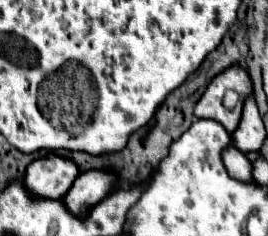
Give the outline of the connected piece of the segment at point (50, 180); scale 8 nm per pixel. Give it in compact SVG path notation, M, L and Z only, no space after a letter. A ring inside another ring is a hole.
M46 154L44 158L34 160L24 176L26 188L42 198L64 198L72 182L80 174L78 166L68 158L56 154Z

